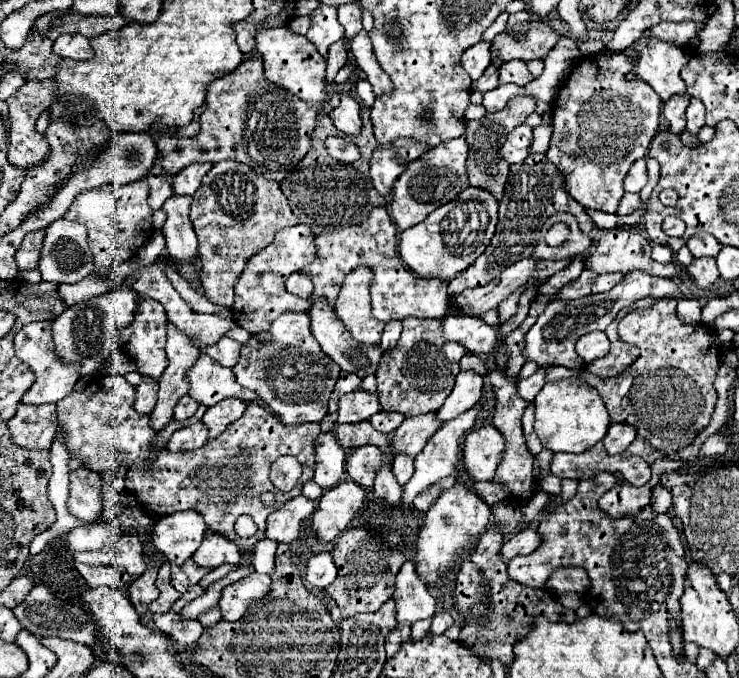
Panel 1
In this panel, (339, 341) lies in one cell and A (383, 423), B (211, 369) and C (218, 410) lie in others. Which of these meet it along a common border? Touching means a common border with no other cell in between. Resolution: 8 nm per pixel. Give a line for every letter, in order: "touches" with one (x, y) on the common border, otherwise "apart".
A: apart
B: apart
C: apart

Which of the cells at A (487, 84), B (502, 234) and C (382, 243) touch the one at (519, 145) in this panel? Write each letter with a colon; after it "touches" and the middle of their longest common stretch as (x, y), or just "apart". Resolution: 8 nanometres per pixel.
A: apart
B: touches (521, 161)
C: apart

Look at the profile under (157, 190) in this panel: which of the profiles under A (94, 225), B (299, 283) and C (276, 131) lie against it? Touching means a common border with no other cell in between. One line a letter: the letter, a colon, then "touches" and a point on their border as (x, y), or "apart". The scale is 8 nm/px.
A: touches (147, 196)
B: apart
C: touches (162, 171)

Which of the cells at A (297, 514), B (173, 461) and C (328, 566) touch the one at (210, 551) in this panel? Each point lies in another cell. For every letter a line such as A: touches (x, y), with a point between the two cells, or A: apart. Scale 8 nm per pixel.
A: apart
B: touches (227, 538)
C: apart

